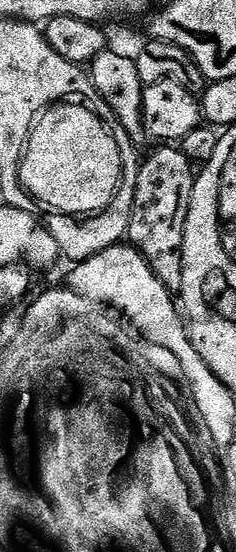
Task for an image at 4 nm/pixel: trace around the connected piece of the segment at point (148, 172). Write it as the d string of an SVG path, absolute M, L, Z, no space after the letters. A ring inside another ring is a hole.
M180 149L157 150L149 159L144 159L141 175L132 187L135 204L127 235L128 245L134 246L147 259L155 276L159 276L170 292L180 291L183 280L181 245L187 228L189 201L193 198L193 170L194 163Z

